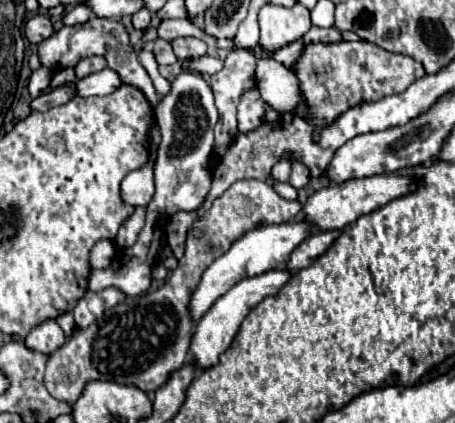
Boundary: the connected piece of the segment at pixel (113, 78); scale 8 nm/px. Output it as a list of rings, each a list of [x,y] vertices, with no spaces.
[[[105,68],[101,72],[95,72],[95,74],[79,80],[75,84],[75,88],[77,88],[79,96],[105,96],[105,94],[115,92],[121,84],[123,84],[121,76],[115,70]]]

